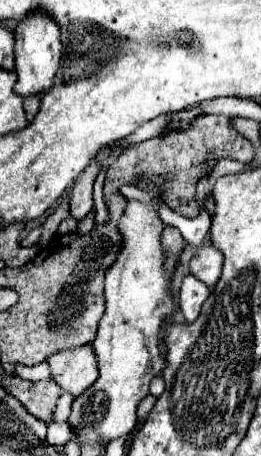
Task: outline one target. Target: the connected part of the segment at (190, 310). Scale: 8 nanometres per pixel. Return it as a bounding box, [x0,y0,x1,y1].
[179,276,211,324]

